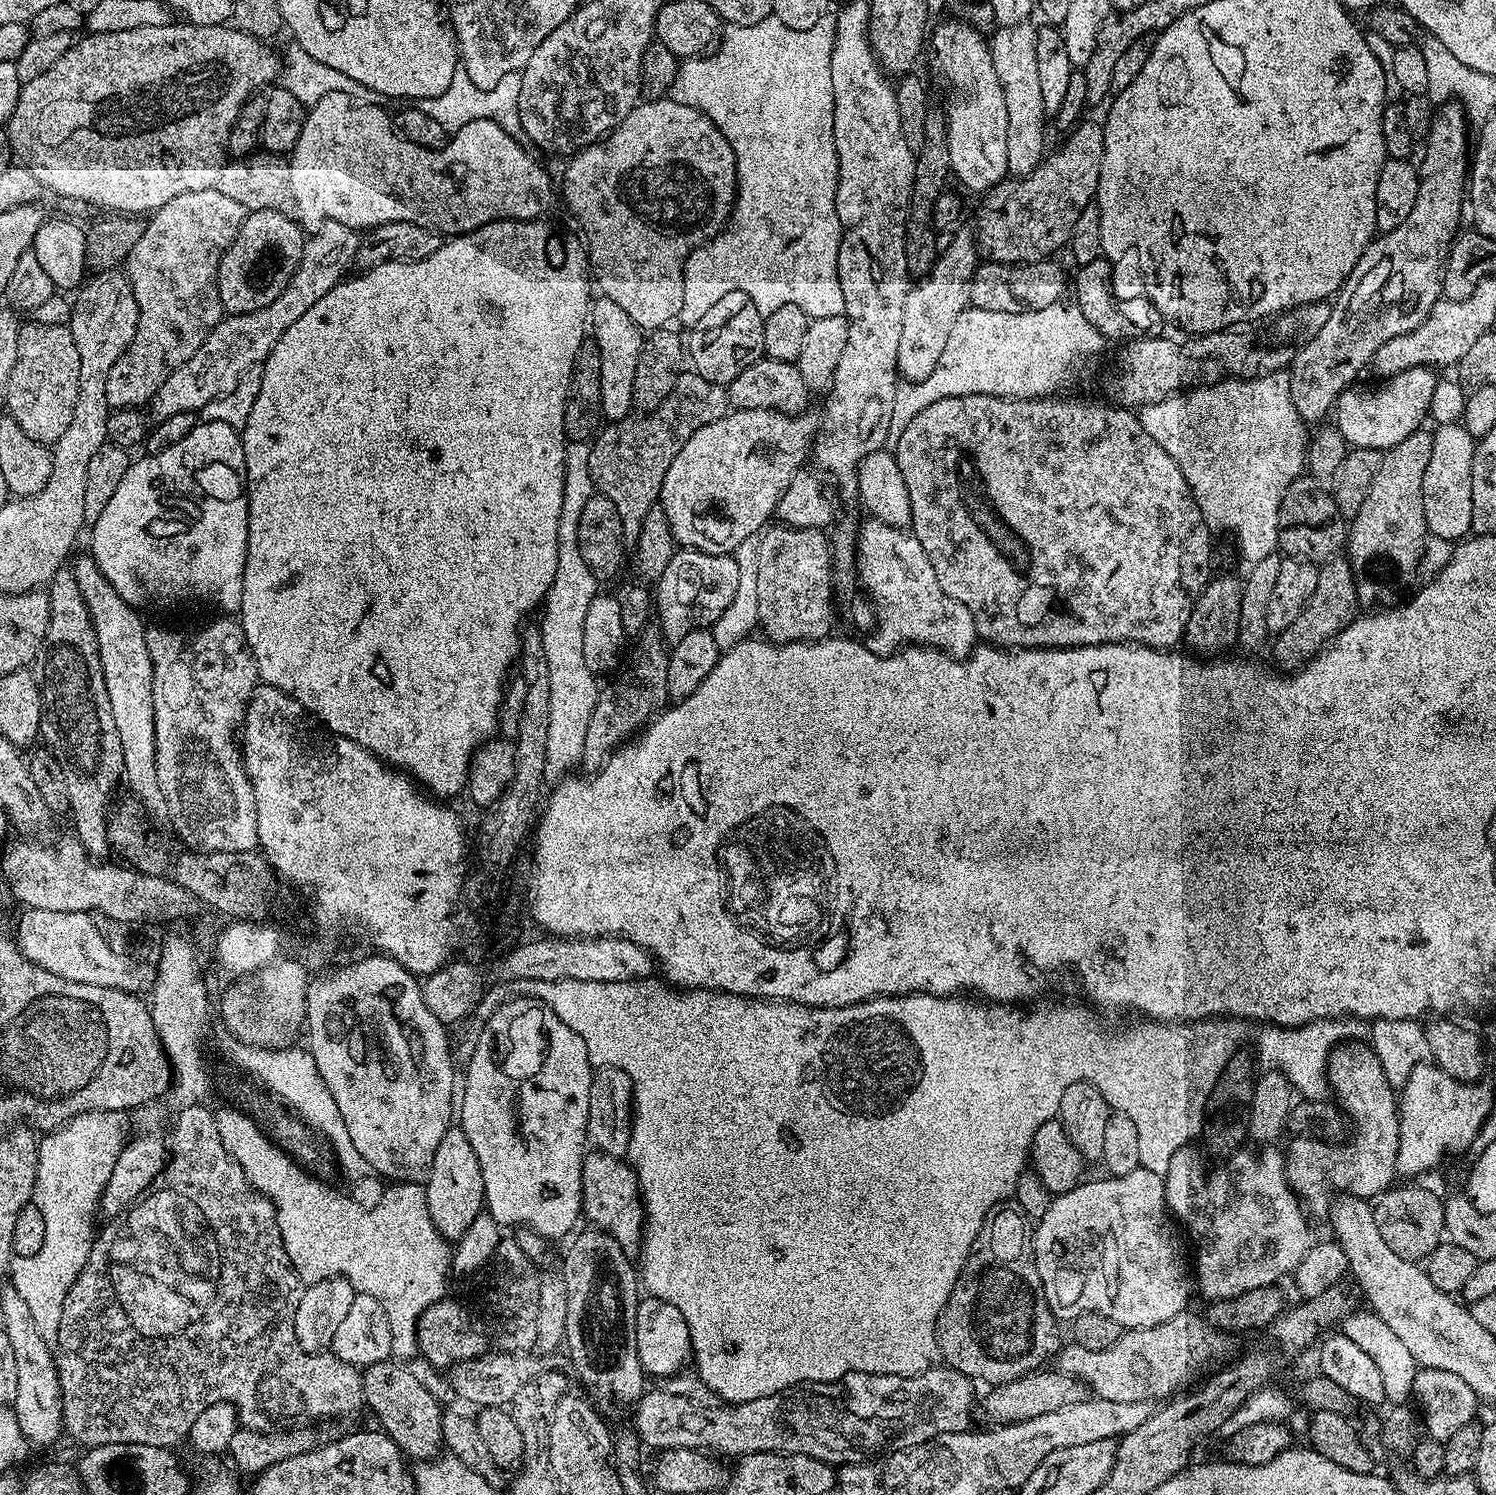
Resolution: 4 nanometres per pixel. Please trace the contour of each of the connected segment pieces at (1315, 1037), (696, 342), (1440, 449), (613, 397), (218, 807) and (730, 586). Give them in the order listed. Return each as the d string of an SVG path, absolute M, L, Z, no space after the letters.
M1344 1018L1317 1020L1300 1028L1265 1027L1264 1045L1260 1048L1260 1060L1268 1070L1279 1070L1287 1076L1293 1089L1304 1098L1324 1098L1329 1095L1328 1057L1333 1048L1345 1039L1349 1021Z
M744 292L726 294L687 333L686 356L691 371L712 384L732 384L746 366L765 359L763 333L764 316L750 297Z
M1463 423L1442 424L1432 432L1430 466L1422 478L1422 506L1429 533L1451 542L1460 542L1472 532L1474 510L1470 510L1470 470L1474 466L1476 440Z
M600 294L590 305L590 336L595 340L600 355L600 415L608 422L622 420L634 408L634 370L638 370L638 354L642 354L645 333L634 322L634 318L629 318L623 312L622 306Z
M232 618L220 619L224 620L216 620L193 632L152 627L146 631L146 646L154 666L158 782L164 784L164 793L168 796L168 820L176 827L185 849L193 852L251 852L260 843L258 810L252 779L248 776L237 740L238 726L244 723L244 713L248 711L260 675L239 623Z
M677 550L670 558L670 566L662 573L662 578L654 584L654 616L658 621L658 627L664 634L665 641L675 642L686 638L699 628L711 629L718 618L734 602L734 594L738 594L738 562L735 555L719 556L718 554L706 554L695 550Z

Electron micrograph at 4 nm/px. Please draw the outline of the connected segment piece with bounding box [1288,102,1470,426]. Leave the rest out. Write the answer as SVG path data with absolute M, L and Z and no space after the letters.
M1441 103L1430 126L1424 148L1424 161L1419 161L1418 202L1414 210L1394 230L1377 235L1358 258L1348 281L1340 287L1331 301L1330 319L1323 324L1322 331L1306 346L1302 346L1293 358L1288 381L1290 396L1305 425L1316 426L1324 415L1333 411L1337 396L1357 383L1356 375L1377 359L1378 353L1390 338L1398 334L1410 334L1430 314L1432 307L1440 301L1444 291L1444 261L1453 240L1461 231L1460 211L1466 208L1466 189L1470 183L1470 144L1468 148L1468 126L1470 120L1459 103Z

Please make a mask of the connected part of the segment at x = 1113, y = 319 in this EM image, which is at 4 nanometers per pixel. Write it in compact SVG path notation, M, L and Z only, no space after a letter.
M1101 258L1094 262L1086 262L1079 265L1074 272L1074 292L1076 296L1074 303L1080 307L1082 314L1086 314L1086 322L1094 326L1103 334L1105 341L1120 340L1127 342L1130 340L1149 340L1155 336L1164 336L1166 321L1164 315L1148 301L1147 296L1137 294L1129 300L1119 300L1116 292L1112 289L1113 265L1109 261Z

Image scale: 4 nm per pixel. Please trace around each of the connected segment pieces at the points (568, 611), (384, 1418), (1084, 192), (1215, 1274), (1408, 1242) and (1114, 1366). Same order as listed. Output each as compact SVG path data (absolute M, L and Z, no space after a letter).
M574 440L564 449L564 497L562 498L562 514L558 522L558 566L554 574L554 582L548 595L544 597L542 613L544 617L538 621L542 647L546 650L546 662L550 670L550 730L546 733L546 770L544 779L548 782L559 782L573 771L575 764L579 765L584 758L586 746L586 726L590 726L590 714L594 714L596 699L600 697L601 689L596 688L597 673L586 666L586 657L582 651L582 625L586 623L586 610L590 602L598 594L596 576L586 566L582 558L582 550L578 550L578 522L582 514L582 506L586 506L588 497L593 495L594 485L588 469L591 443Z
M389 1358L382 1362L374 1362L363 1369L360 1381L364 1387L364 1404L372 1407L379 1427L400 1447L405 1457L419 1462L435 1457L441 1451L444 1439L442 1438L442 1407L436 1401L436 1396L411 1372L400 1364L395 1364L395 1359Z
M1085 119L1067 133L1060 152L1045 155L1040 166L1028 176L1005 178L989 189L983 197L984 205L980 208L980 217L976 220L974 235L978 248L984 252L989 261L997 264L1037 264L1039 260L1055 257L1059 248L1067 249L1072 239L1074 224L1078 222L1078 214L1093 203L1098 190L1098 178L1102 174L1104 161L1104 126L1103 123Z
M1264 1146L1259 1149L1260 1156L1251 1156L1245 1150L1237 1151L1235 1154L1227 1157L1225 1168L1216 1168L1209 1174L1204 1169L1204 1164L1200 1161L1200 1156L1196 1152L1192 1152L1191 1147L1178 1150L1178 1154L1174 1154L1174 1158L1170 1158L1170 1170L1163 1173L1164 1177L1164 1193L1166 1194L1166 1202L1168 1203L1169 1213L1177 1221L1184 1223L1184 1228L1188 1231L1188 1236L1192 1239L1192 1244L1196 1247L1196 1260L1194 1256L1194 1284L1200 1292L1205 1296L1205 1301L1213 1300L1229 1300L1238 1294L1242 1294L1246 1290L1258 1290L1259 1288L1270 1288L1279 1285L1283 1276L1291 1277L1295 1273L1296 1267L1302 1262L1302 1258L1306 1258L1306 1254L1310 1254L1314 1237L1312 1237L1312 1228L1308 1225L1309 1217L1306 1215L1306 1209L1299 1196L1293 1192L1292 1187L1288 1185L1288 1179L1284 1173L1284 1152L1276 1149L1276 1146Z
M1393 1186L1388 1191L1375 1197L1372 1204L1374 1222L1378 1222L1378 1230L1382 1233L1386 1246L1398 1254L1398 1258L1427 1261L1428 1255L1445 1239L1444 1200L1428 1188L1399 1188Z
M1192 1311L1174 1314L1174 1318L1158 1322L1158 1326L1121 1331L1110 1350L1086 1350L1069 1343L1058 1353L1059 1371L1081 1380L1101 1400L1143 1404L1167 1401L1187 1389L1191 1380L1224 1352L1225 1333L1209 1324L1201 1313L1199 1316Z

